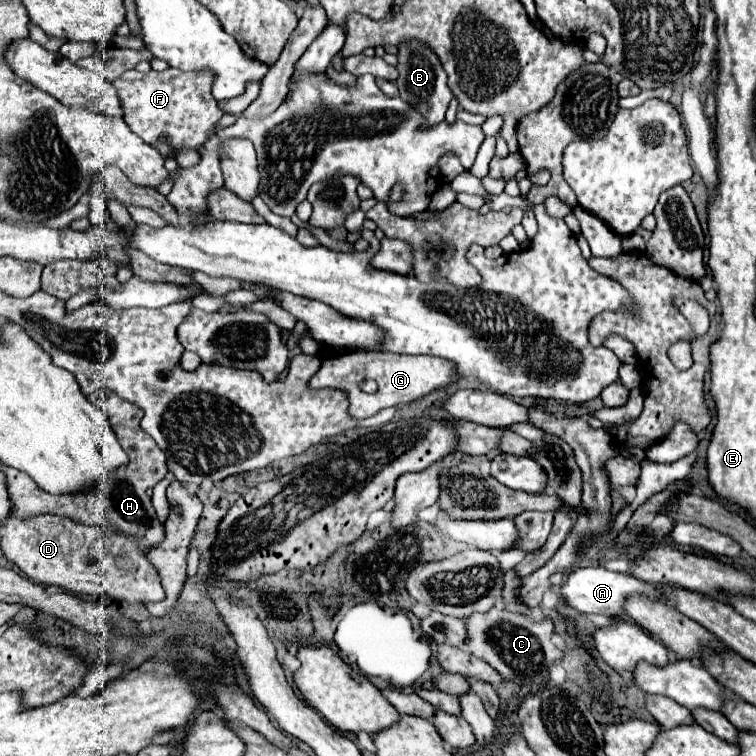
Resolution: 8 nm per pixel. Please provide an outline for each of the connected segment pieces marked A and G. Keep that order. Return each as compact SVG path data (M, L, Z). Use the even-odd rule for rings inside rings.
M575 568L573 572L569 572L569 576L561 588L561 596L563 596L563 602L567 606L571 606L583 614L603 614L609 618L621 618L623 616L623 602L631 594L647 594L647 598L659 598L659 600L669 604L669 600L661 598L661 594L655 590L653 584L639 582L637 578L633 578L629 574L611 572L605 568Z
M341 352L331 354L323 360L319 372L311 378L311 388L337 388L349 392L349 414L353 418L369 418L383 408L407 404L419 400L435 390L447 388L457 382L461 376L455 370L453 362L431 356L409 356L409 354L391 354L391 352ZM375 380L377 392L365 394L359 390L359 382Z

